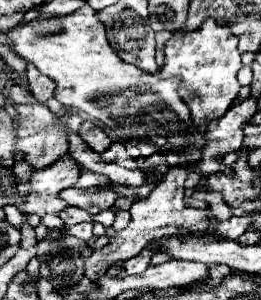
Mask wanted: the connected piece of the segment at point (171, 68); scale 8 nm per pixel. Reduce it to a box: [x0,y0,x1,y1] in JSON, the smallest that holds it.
[161,18,241,126]

